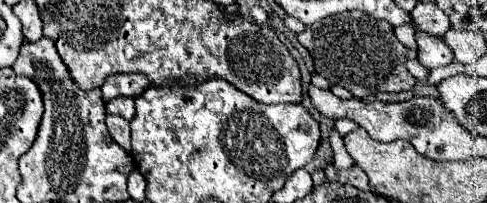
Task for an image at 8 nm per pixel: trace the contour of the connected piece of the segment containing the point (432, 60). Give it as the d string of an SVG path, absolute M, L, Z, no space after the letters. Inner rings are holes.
M415 33L419 45L419 63L427 69L435 69L453 61L453 51L447 47L443 37L429 33Z

